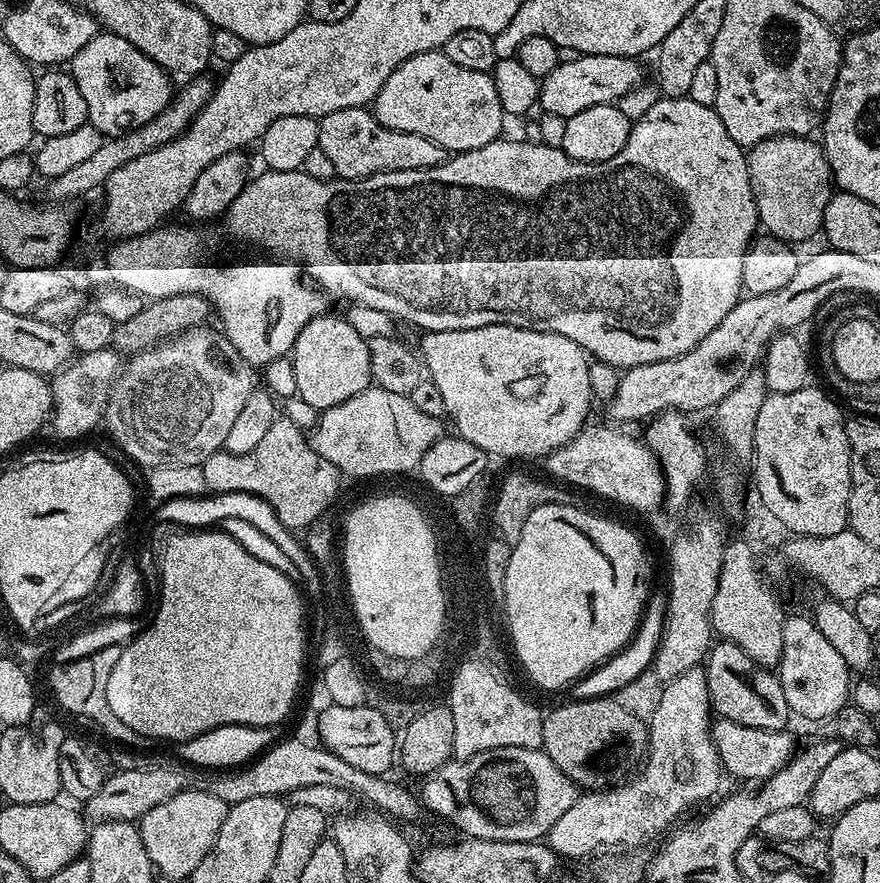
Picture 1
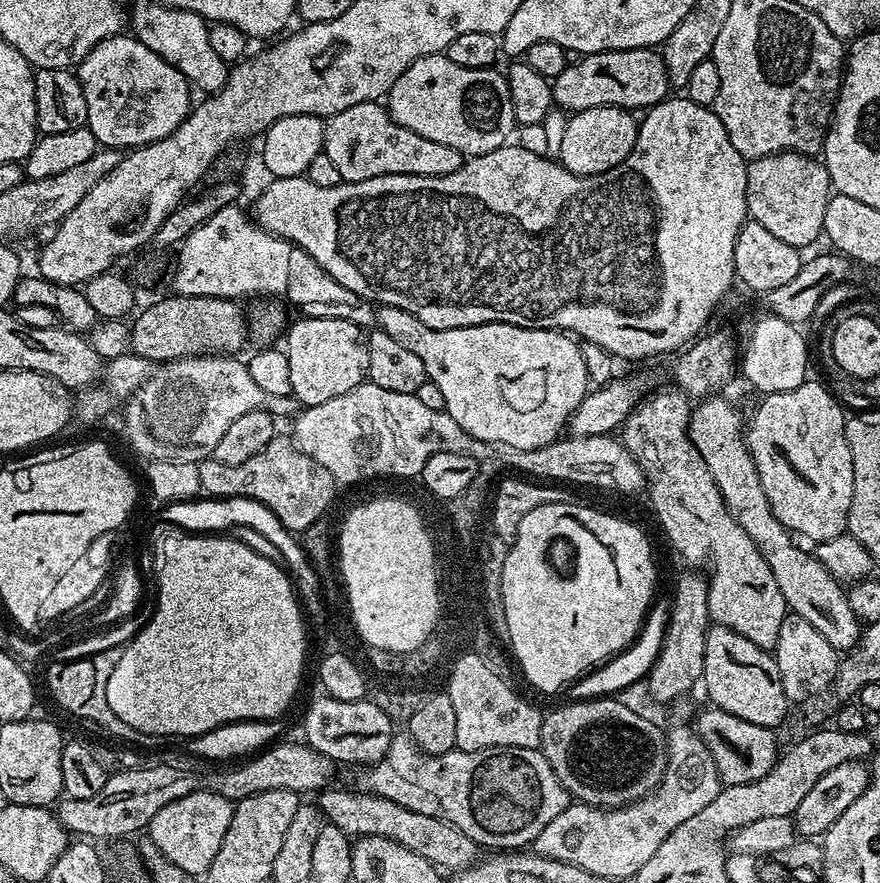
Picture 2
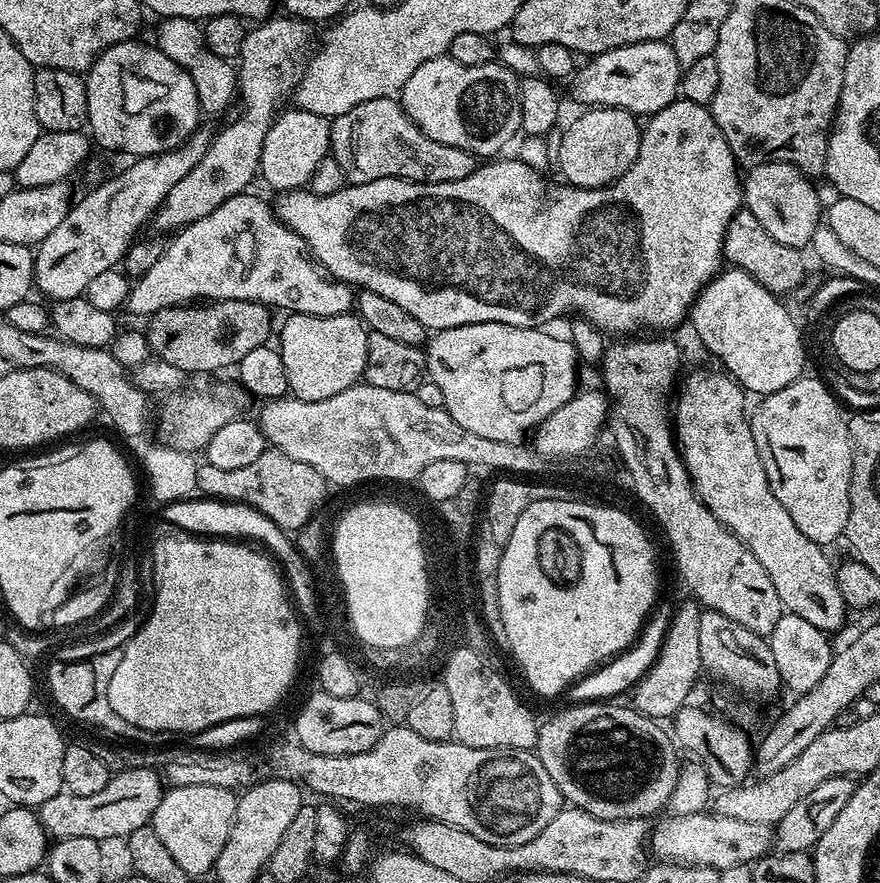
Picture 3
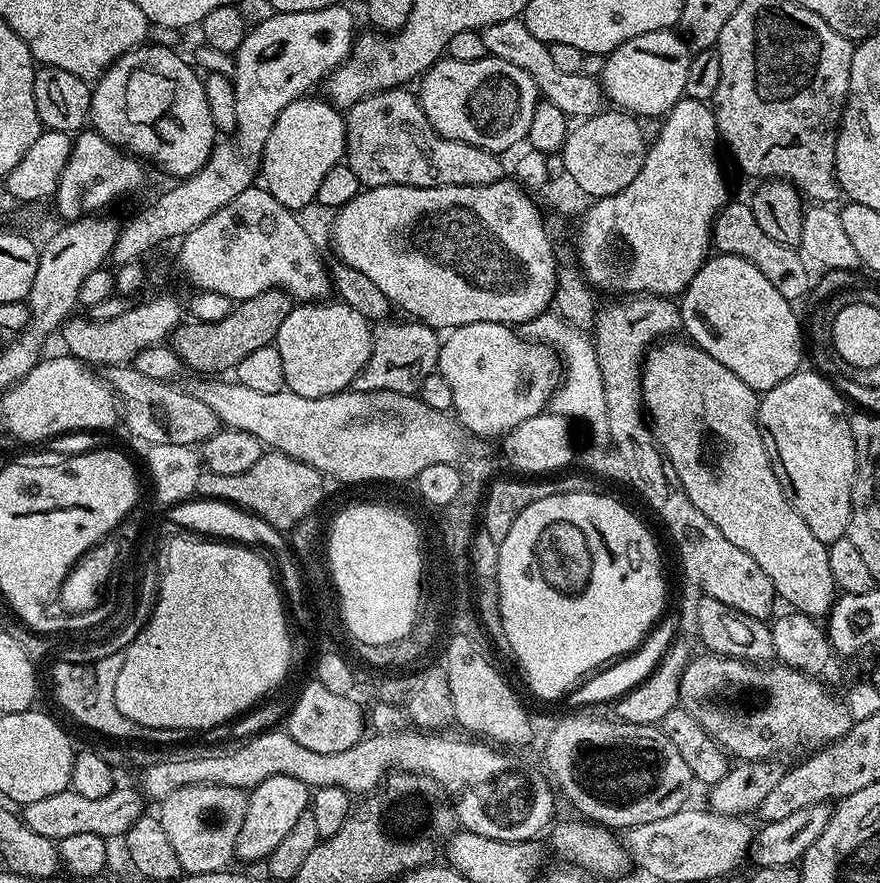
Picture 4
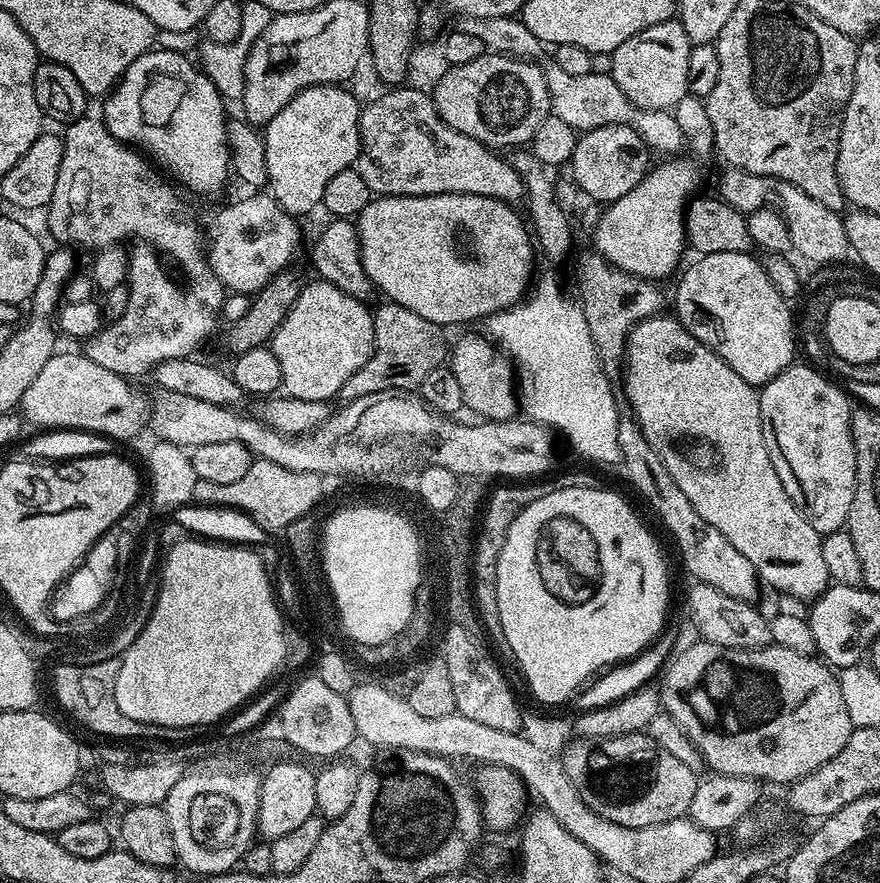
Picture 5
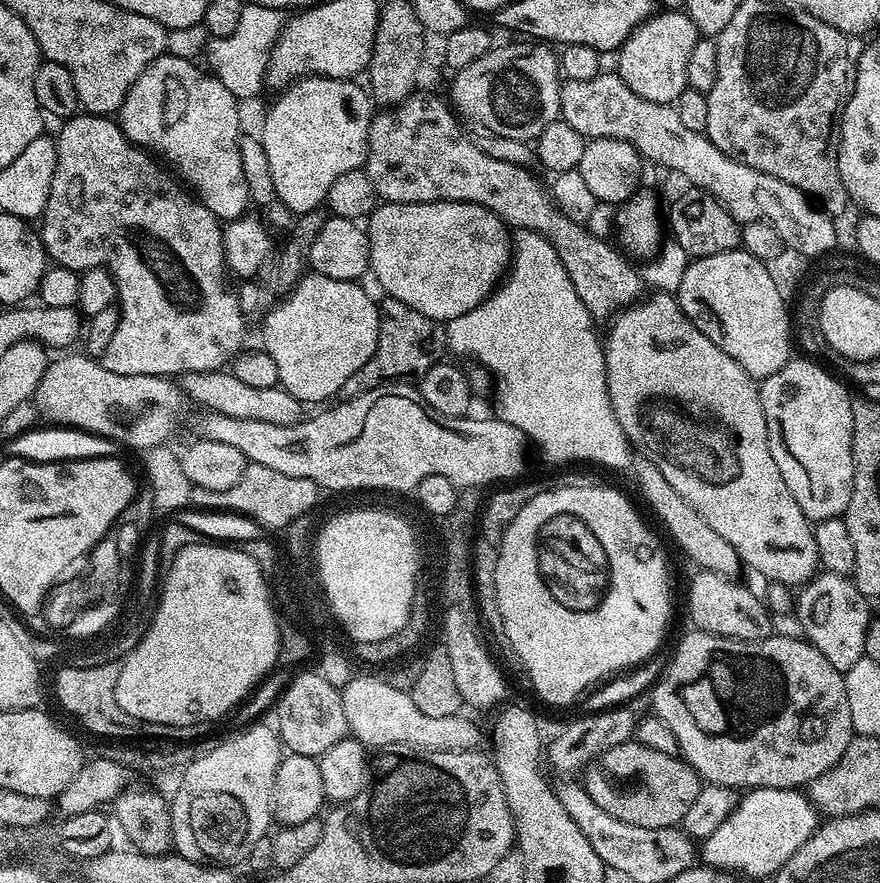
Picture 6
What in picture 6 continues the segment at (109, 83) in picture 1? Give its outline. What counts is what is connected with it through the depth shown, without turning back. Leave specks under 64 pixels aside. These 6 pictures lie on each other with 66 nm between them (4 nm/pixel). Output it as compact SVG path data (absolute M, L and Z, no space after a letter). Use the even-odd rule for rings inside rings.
M169 54L160 56L154 62L150 62L150 66L146 66L146 70L142 70L142 74L138 74L134 86L126 94L126 98L122 102L118 113L118 123L120 129L124 131L124 137L129 140L130 143L136 144L149 153L155 154L157 157L165 156L165 158L180 171L180 173L178 173L179 179L195 193L201 204L205 204L205 206L216 215L217 220L221 222L237 220L240 216L245 215L250 208L250 197L248 195L248 187L246 186L246 174L242 174L242 154L240 153L240 137L242 135L242 129L240 129L241 105L234 98L234 94L230 94L230 90L226 90L226 86L222 86L222 82L218 82L216 76L213 76L211 72L205 70L203 67L200 67L201 69L195 68L194 65L196 64L193 63L192 60L174 57Z

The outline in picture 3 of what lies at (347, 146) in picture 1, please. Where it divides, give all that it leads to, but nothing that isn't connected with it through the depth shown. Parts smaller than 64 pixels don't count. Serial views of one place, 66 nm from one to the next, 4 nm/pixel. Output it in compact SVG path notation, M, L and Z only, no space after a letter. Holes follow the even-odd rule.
M391 96L362 102L362 106L335 117L330 124L330 142L330 154L342 166L348 184L378 182L378 178L402 178L423 184L458 182L478 166L471 152L434 142L409 118L399 99Z

